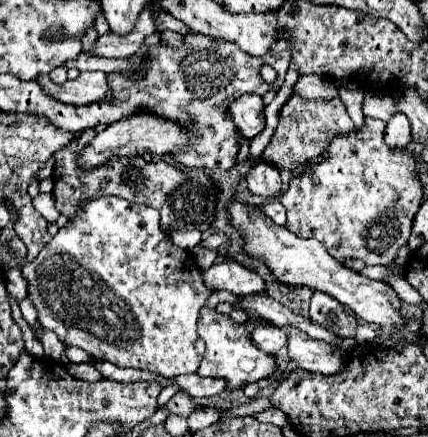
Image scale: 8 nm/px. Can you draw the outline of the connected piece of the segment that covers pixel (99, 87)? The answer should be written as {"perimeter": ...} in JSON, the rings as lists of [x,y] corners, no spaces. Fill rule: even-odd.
{"perimeter":[[[80,72],[76,80],[66,80],[66,84],[58,86],[48,76],[40,76],[38,84],[46,94],[74,106],[86,106],[102,100],[110,92],[110,84],[104,72]]]}

